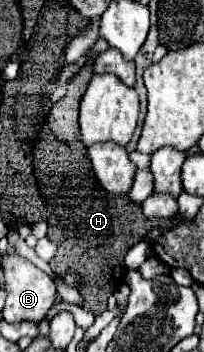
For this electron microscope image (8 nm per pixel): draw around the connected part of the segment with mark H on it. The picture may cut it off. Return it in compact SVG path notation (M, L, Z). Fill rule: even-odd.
M92 62L86 64L74 82L68 86L68 94L54 104L52 116L36 120L36 130L30 126L26 136L30 142L24 150L30 150L30 162L34 164L34 178L46 202L48 240L58 244L58 254L50 260L50 268L58 276L76 272L80 276L78 292L84 300L82 308L94 316L108 308L108 298L122 284L126 272L124 256L140 240L144 240L156 226L172 226L166 220L150 220L142 214L140 206L134 206L126 196L106 194L92 172L88 152L80 142L78 128L78 104L92 78Z

